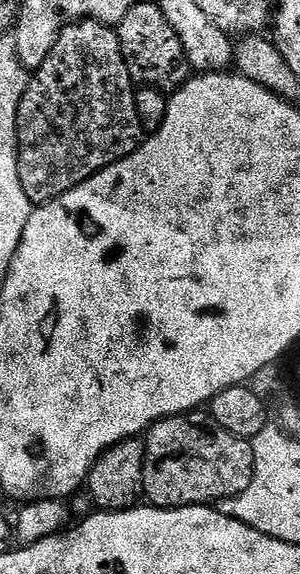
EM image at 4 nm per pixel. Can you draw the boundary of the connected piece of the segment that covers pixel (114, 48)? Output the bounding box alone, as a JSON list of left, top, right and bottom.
[16,20,142,204]

